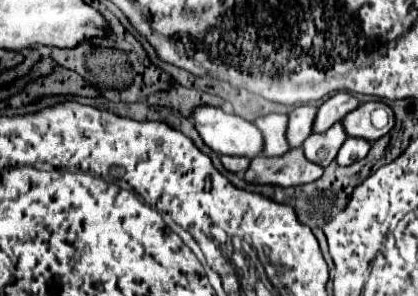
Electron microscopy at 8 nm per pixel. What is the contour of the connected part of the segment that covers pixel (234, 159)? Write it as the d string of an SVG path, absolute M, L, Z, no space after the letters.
M219 156L219 158L221 158L221 164L225 166L225 170L229 170L229 172L245 172L251 162L245 156Z

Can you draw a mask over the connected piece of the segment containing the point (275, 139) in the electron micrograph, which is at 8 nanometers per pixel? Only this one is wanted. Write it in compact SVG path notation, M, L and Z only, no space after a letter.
M285 114L259 116L253 124L261 130L261 134L265 138L265 148L263 148L265 156L281 156L289 150L289 144L285 140L285 130L287 130Z

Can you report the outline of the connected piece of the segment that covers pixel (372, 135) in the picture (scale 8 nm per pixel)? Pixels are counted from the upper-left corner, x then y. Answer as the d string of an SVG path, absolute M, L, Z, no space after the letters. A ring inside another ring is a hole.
M365 102L365 104L361 104L359 108L355 108L353 112L349 112L347 116L345 116L345 120L341 120L341 124L343 124L343 128L345 128L345 132L349 134L349 136L355 136L355 138L365 138L365 140L377 140L377 138L381 138L381 136L385 136L391 128L393 128L393 124L395 124L395 120L393 120L393 112L391 112L391 108L387 106L387 104L383 104L383 102ZM375 108L385 108L387 112L389 112L389 122L387 122L387 126L385 128L381 128L381 130L377 130L373 124L371 124L371 110L375 110Z

